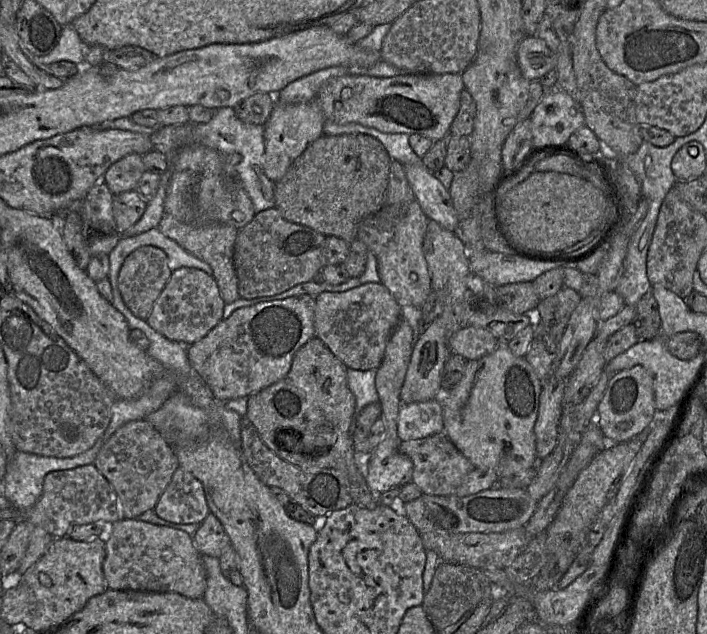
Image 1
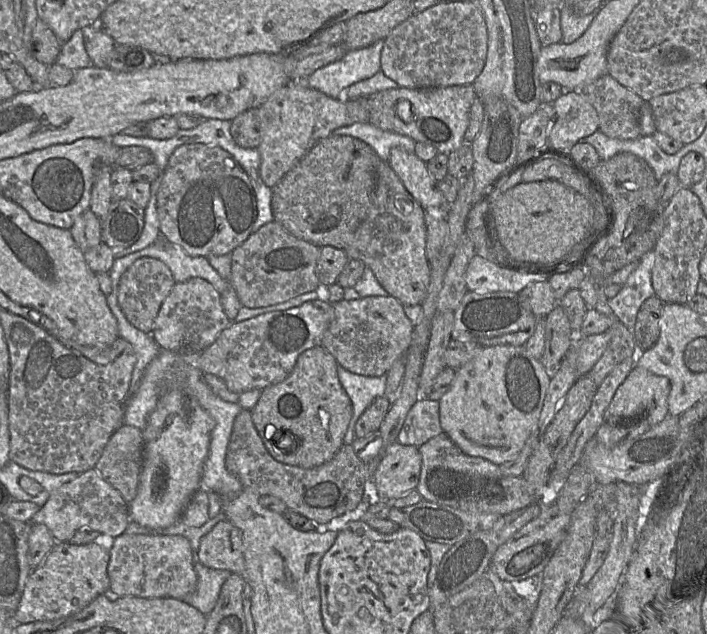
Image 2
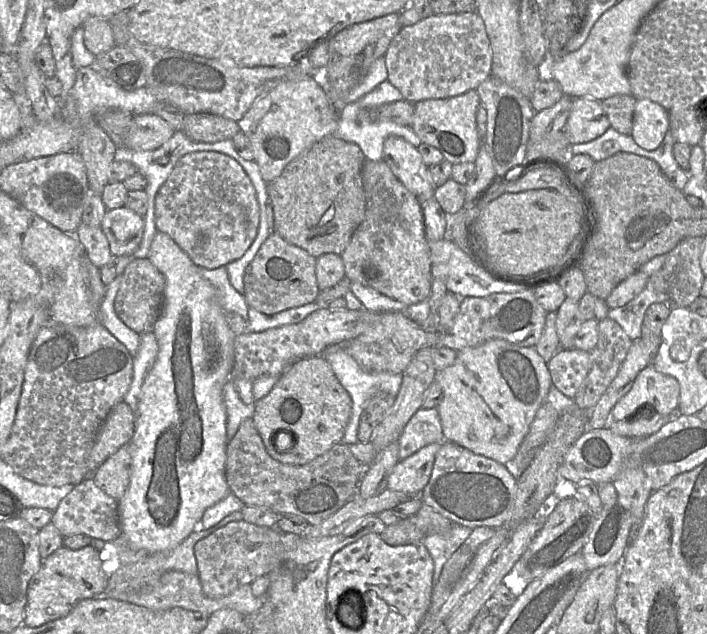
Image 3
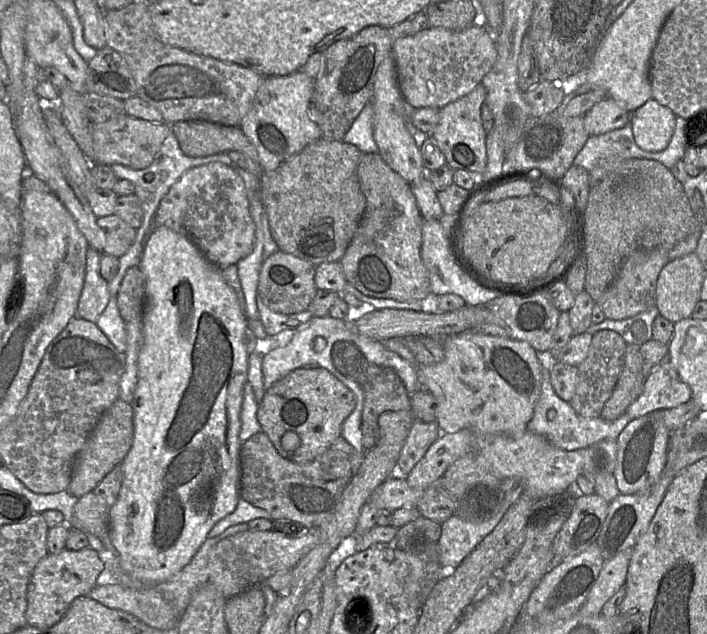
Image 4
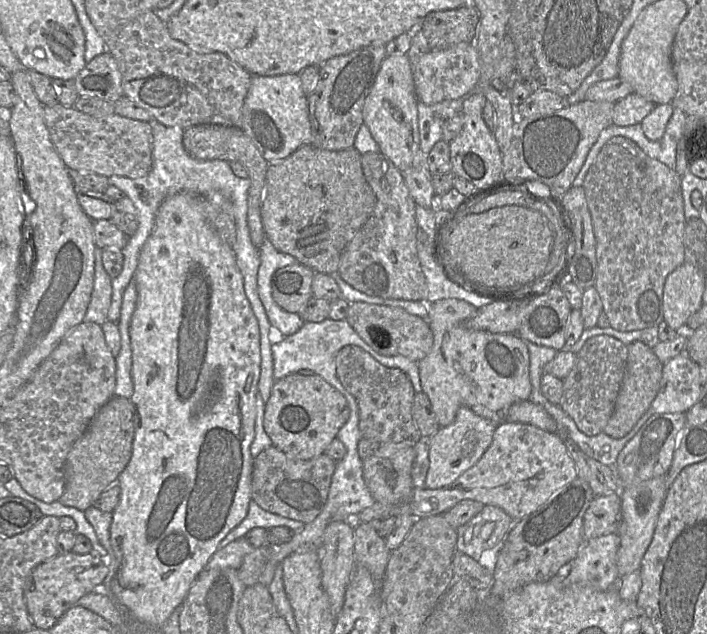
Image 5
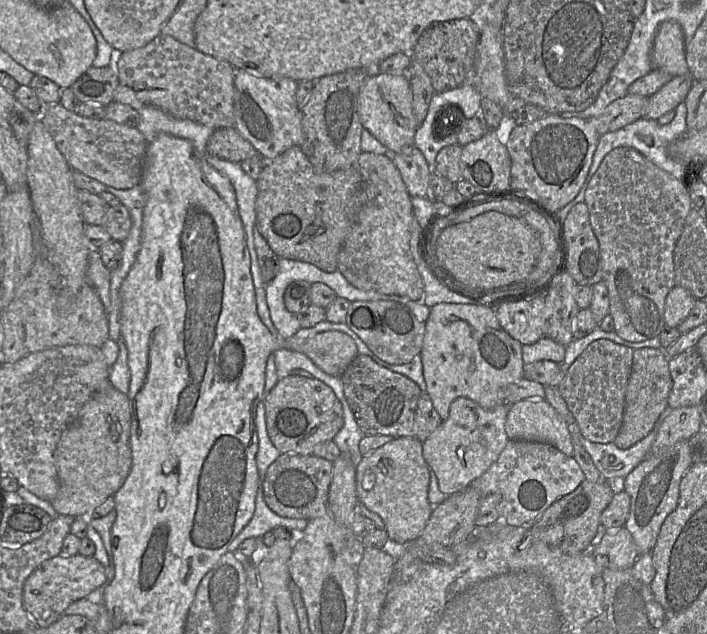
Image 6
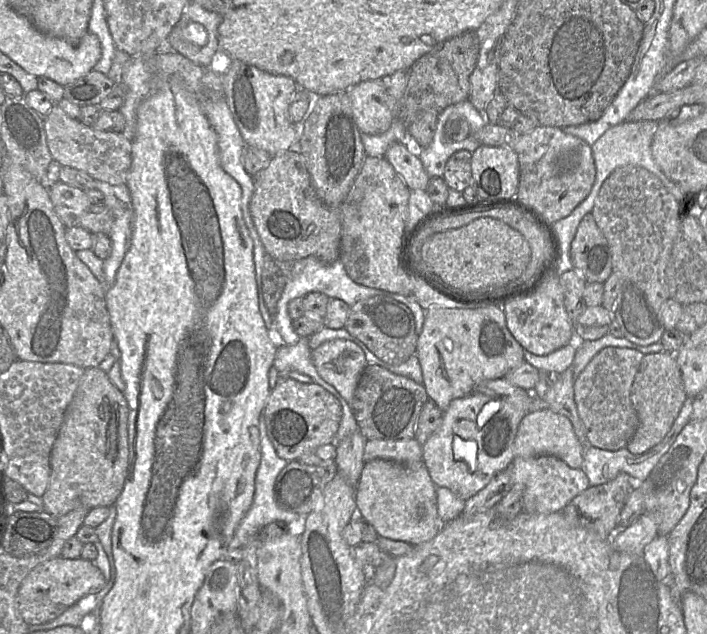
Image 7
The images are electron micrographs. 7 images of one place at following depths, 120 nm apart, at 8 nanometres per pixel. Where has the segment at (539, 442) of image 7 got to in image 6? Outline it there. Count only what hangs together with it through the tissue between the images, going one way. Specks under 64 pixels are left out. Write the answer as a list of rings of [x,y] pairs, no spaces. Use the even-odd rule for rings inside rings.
[[[521,400],[509,405],[505,431],[509,440],[548,443],[566,456],[573,456],[567,424],[546,400]]]

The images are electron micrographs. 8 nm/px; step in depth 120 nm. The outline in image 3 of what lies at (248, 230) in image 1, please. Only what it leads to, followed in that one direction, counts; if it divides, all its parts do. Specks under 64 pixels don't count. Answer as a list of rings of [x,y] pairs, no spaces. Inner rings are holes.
[[[277,232],[271,233],[244,274],[243,296],[248,306],[266,314],[275,314],[317,301],[320,288],[316,278],[316,259],[306,250],[287,242]]]

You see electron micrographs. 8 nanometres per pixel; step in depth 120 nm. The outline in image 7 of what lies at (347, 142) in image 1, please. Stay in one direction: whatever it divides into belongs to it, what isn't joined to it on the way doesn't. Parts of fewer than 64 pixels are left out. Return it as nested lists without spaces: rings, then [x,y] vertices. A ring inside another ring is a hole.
[[[297,147],[273,155],[268,165],[253,177],[255,190],[249,203],[250,213],[269,257],[277,261],[295,261],[314,256],[327,264],[339,259],[342,233],[340,207],[327,206],[317,195],[305,157]]]

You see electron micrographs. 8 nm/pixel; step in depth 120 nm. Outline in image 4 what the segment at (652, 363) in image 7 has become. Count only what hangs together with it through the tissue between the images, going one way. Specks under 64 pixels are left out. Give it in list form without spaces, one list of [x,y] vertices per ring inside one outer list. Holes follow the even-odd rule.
[[[627,344],[622,371],[600,417],[605,421],[613,421],[623,415],[642,393],[646,378],[640,345]]]

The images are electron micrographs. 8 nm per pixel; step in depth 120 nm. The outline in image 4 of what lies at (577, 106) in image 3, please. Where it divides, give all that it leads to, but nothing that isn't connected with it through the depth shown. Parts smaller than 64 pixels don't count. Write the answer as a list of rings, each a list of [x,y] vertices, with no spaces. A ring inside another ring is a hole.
[[[607,97],[583,115],[584,128],[589,136],[604,134],[630,123],[630,116],[629,111]]]

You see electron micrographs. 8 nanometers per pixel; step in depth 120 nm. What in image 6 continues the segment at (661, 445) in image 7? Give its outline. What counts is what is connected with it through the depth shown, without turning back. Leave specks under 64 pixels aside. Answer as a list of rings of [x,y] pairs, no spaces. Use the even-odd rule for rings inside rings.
[[[655,426],[648,435],[628,449],[620,449],[613,443],[593,443],[583,437],[579,437],[579,441],[599,471],[601,480],[605,480],[614,477],[626,478],[649,456],[656,435]]]

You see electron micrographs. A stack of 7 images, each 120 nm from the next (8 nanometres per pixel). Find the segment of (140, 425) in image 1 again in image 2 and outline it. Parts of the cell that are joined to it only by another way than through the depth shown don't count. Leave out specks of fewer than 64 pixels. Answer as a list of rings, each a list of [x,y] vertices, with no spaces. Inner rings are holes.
[[[123,424],[111,436],[94,467],[120,492],[127,504],[137,495],[143,468],[143,446],[142,431]]]

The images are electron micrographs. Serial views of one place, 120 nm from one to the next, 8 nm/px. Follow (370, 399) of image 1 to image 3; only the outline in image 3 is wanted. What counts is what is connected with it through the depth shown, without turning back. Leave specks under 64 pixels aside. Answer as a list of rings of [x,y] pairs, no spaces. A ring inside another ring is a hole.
[[[333,344],[326,348],[322,355],[330,364],[333,372],[342,386],[349,392],[352,399],[352,413],[342,442],[351,445],[359,442],[358,429],[362,412],[367,406],[368,401],[377,392],[386,392],[391,396],[396,396],[402,384],[402,373],[391,372],[369,372],[364,370],[358,362],[344,349],[344,345]]]

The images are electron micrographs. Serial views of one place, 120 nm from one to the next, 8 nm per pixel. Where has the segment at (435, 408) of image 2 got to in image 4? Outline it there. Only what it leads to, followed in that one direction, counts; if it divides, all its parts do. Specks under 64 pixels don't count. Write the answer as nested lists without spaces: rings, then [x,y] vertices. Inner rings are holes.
[[[414,420],[397,460],[397,474],[406,477],[441,433],[436,421]]]

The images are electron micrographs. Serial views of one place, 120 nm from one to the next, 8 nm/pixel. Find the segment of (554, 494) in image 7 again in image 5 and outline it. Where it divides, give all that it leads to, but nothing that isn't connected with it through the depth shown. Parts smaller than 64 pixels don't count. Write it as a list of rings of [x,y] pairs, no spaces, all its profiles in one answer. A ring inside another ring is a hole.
[[[502,422],[497,425],[493,440],[475,465],[463,472],[451,484],[437,489],[414,488],[408,501],[408,511],[415,519],[443,514],[458,502],[471,499],[483,505],[494,505],[503,509],[514,521],[522,519],[541,507],[558,490],[577,478],[574,460],[566,446],[555,433],[523,423]]]

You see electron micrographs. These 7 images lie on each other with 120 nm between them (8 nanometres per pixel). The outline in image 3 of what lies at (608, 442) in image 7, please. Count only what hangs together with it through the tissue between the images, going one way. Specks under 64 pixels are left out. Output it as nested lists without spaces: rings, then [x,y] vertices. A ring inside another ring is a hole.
[[[606,317],[598,323],[598,342],[590,351],[591,367],[578,389],[574,402],[583,410],[592,410],[603,393],[616,377],[623,361],[625,360],[633,341],[625,333],[622,327],[614,320]]]

